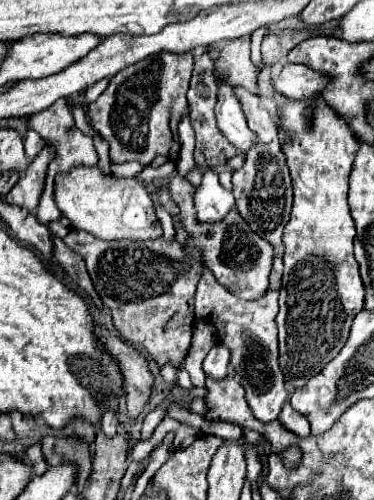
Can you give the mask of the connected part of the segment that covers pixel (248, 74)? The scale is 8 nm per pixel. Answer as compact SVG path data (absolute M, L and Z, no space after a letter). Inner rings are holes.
M251 36L227 42L219 58L215 60L215 72L229 74L229 82L247 88L249 92L255 92L257 90L257 68L249 58L249 44L251 44Z

